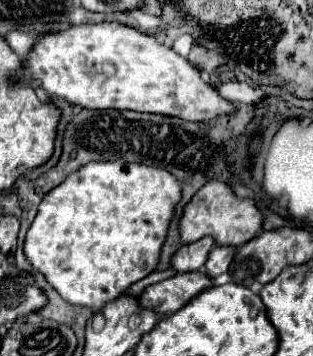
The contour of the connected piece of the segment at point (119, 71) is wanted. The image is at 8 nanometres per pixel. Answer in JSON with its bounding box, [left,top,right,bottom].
[27,23,235,121]

